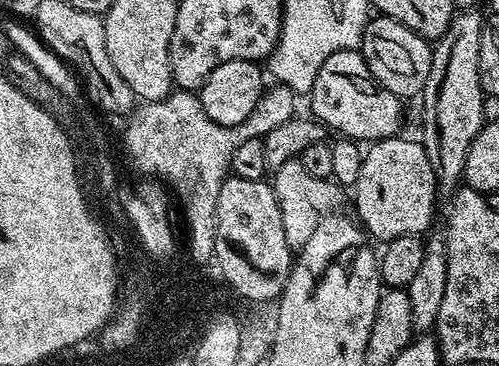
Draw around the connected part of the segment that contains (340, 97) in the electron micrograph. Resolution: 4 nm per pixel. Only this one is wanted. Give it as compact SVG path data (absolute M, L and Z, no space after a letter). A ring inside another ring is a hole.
M347 48L341 52L330 54L326 62L322 62L322 70L314 78L314 86L310 93L312 99L311 115L324 125L332 128L341 137L357 142L375 142L388 140L397 135L400 128L400 115L404 108L401 97L386 90L370 74L368 63L359 51Z

